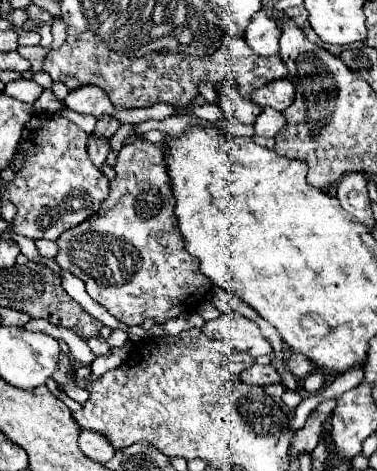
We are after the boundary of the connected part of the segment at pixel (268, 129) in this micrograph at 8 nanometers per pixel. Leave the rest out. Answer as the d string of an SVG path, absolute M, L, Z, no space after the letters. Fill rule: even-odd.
M263 107L261 115L257 115L255 119L255 135L263 135L263 137L273 137L277 135L277 131L285 125L285 117L271 109L271 107Z

